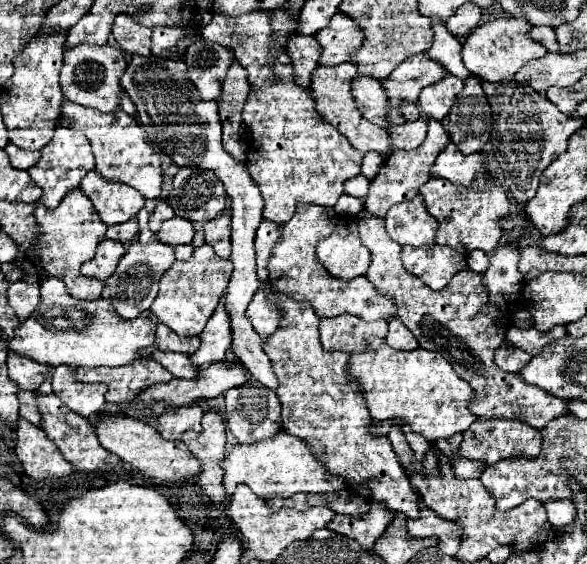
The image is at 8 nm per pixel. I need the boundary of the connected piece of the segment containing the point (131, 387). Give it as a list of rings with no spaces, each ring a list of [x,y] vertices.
[[[134,361],[122,367],[78,367],[76,381],[82,383],[106,383],[108,403],[126,403],[126,399],[136,399],[142,387],[150,383],[166,383],[172,375],[158,361]]]

